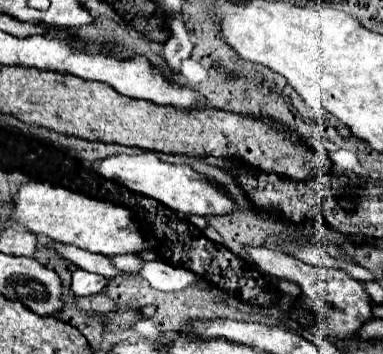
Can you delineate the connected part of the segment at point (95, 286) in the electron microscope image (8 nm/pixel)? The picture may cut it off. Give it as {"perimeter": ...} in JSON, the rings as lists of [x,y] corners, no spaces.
{"perimeter":[[[76,269],[76,271],[72,273],[72,285],[70,285],[70,287],[72,287],[74,295],[84,297],[84,295],[102,293],[104,287],[106,287],[106,283],[108,283],[108,279],[96,275],[96,273],[88,273],[88,271],[84,271],[84,269]]]}

